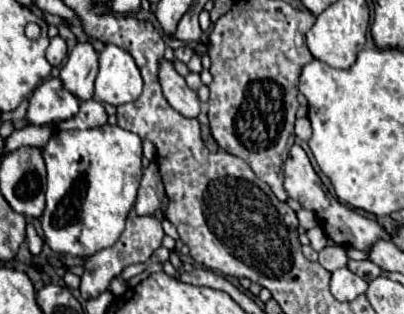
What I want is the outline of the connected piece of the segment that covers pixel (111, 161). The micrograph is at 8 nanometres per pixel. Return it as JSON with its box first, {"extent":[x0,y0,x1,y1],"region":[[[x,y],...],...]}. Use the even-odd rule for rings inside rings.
{"extent":[40,125,142,257],"region":[[[118,125],[96,129],[54,131],[42,149],[48,171],[46,209],[40,217],[44,241],[52,251],[72,257],[92,257],[112,247],[124,231],[126,217],[136,201],[142,179],[142,141],[136,133]]]}

